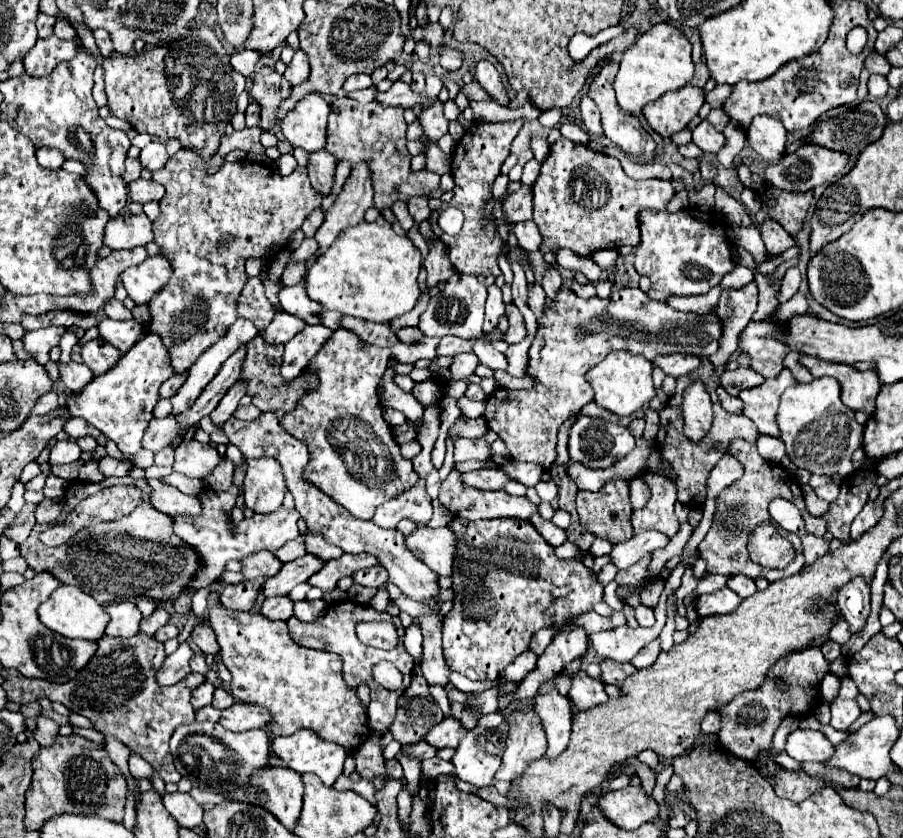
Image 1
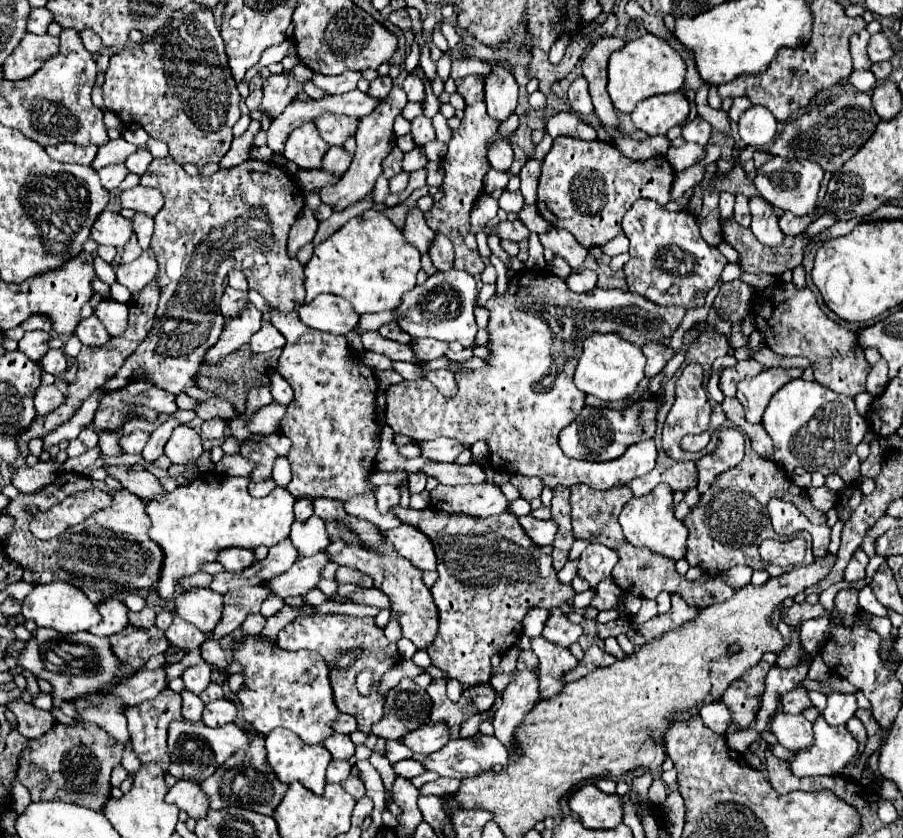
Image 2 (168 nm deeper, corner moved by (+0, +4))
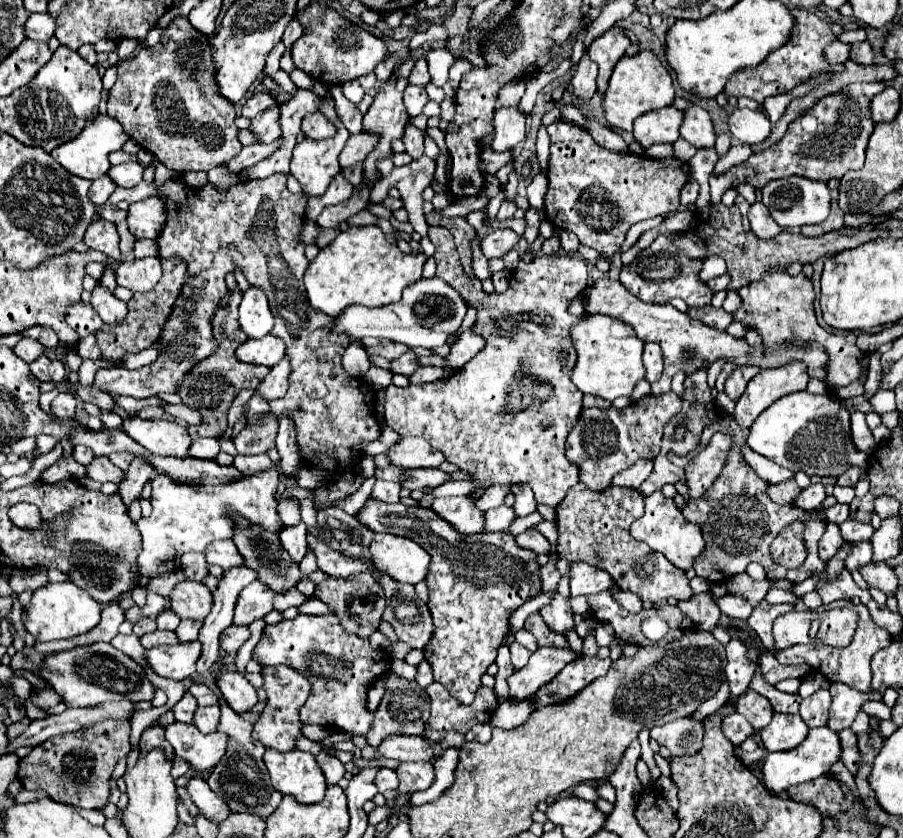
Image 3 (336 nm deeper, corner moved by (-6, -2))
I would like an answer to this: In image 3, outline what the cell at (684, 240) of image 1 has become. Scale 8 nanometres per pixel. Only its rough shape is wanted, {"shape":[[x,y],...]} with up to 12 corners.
{"shape":[[660,234],[622,268],[620,282],[642,302],[682,298],[708,306],[702,258]]}

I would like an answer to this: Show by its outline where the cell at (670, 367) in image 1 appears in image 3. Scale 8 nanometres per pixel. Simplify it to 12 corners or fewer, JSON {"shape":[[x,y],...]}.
{"shape":[[658,344],[644,346],[646,380],[660,380],[664,364]]}

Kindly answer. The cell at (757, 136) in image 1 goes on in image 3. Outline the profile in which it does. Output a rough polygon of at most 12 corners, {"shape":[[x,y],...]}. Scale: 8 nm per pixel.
{"shape":[[762,106],[732,110],[734,138],[748,146],[764,142],[772,122]]}

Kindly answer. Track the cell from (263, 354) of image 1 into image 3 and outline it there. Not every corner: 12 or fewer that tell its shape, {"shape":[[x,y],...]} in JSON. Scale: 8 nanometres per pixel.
{"shape":[[242,292],[214,314],[218,352],[180,388],[182,402],[204,416],[194,436],[220,436],[226,412],[258,366],[236,360]]}

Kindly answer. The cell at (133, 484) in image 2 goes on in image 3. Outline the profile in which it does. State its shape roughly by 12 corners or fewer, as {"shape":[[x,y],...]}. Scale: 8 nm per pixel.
{"shape":[[94,458],[88,476],[98,482],[124,480],[124,470],[108,458]]}

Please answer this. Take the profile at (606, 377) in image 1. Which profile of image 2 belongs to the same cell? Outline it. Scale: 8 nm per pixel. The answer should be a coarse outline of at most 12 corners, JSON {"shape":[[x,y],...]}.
{"shape":[[612,332],[582,342],[574,384],[600,400],[626,400],[646,358]]}

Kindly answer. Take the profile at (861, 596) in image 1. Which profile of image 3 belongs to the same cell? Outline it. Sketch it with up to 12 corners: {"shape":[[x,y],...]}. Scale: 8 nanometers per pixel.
{"shape":[[856,542],[844,560],[846,570],[860,570],[872,562],[872,544]]}

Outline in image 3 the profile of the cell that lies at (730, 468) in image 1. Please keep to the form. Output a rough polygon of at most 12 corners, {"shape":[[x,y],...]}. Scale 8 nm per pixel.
{"shape":[[716,432],[686,470],[700,498],[728,464],[734,438]]}

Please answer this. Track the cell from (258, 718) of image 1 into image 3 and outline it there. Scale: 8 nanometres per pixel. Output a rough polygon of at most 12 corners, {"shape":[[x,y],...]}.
{"shape":[[220,706],[198,708],[194,724],[200,732],[218,730]]}

